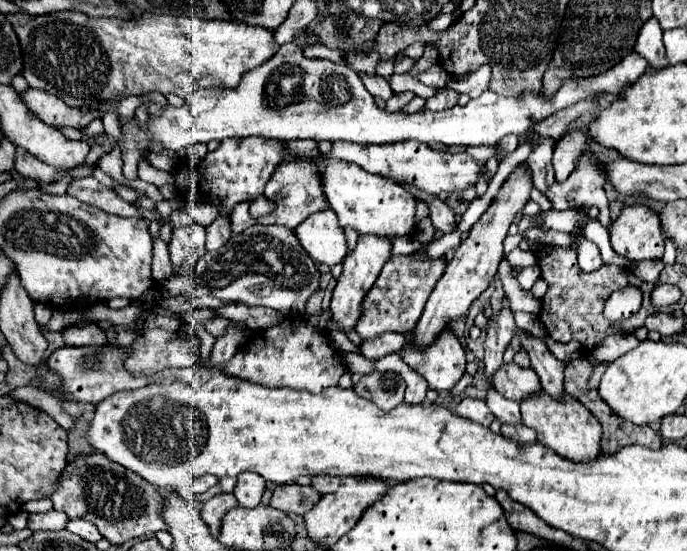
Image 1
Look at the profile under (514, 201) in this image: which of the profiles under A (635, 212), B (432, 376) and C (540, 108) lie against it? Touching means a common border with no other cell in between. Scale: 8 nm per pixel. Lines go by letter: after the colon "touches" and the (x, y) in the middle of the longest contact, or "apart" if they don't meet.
A: apart
B: touches (429, 343)
C: apart

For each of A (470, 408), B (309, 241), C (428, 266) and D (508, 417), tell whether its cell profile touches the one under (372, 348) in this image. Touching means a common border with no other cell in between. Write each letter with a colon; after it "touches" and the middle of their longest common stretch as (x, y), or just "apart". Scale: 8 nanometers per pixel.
A: apart
B: apart
C: touches (383, 333)
D: apart

